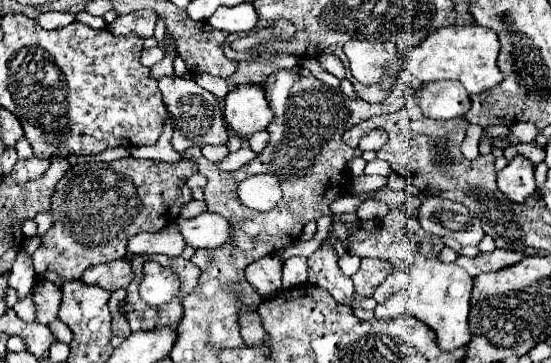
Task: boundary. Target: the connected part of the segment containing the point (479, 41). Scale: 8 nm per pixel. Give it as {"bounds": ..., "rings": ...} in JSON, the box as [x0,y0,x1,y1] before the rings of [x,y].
{"bounds":[405,25,503,95],"rings":[[[451,25],[441,27],[427,35],[427,39],[407,51],[405,69],[415,75],[419,81],[441,81],[441,79],[459,79],[469,95],[487,91],[503,81],[503,75],[497,67],[499,41],[495,31],[481,25]]]}

